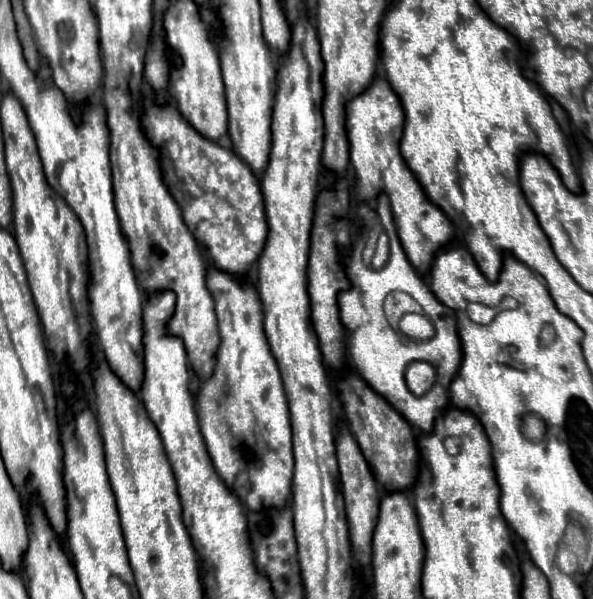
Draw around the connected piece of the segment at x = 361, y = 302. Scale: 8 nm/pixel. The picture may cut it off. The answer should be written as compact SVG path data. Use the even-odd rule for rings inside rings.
M386 195L378 197L378 203L374 209L370 209L368 205L358 205L356 217L360 217L364 221L366 229L372 229L378 225L382 231L386 231L386 235L390 239L390 257L382 269L368 267L362 261L362 249L364 249L364 245L360 241L362 237L358 237L354 241L354 247L350 251L348 265L346 265L346 275L352 283L352 287L338 295L340 319L342 319L342 323L346 327L346 335L348 335L348 339L346 339L348 355L350 355L350 361L352 361L352 367L356 369L356 373L360 373L360 377L364 377L364 381L378 395L388 399L388 403L392 403L392 407L396 407L396 411L400 411L414 429L428 433L428 431L432 431L432 423L436 421L436 415L440 415L440 411L444 411L444 405L448 405L448 383L456 375L456 367L460 367L462 351L460 351L460 339L458 339L458 331L456 331L456 315L452 309L444 307L432 295L432 291L428 289L424 279L416 273L416 269L406 259L406 253L400 245L398 235L396 235L390 201ZM392 291L404 291L404 293L412 295L422 305L422 309L426 311L426 315L432 319L432 323L436 327L436 335L432 339L414 341L414 339L400 335L398 331L394 331L390 327L390 323L384 317L382 303L384 303L384 297ZM412 361L426 361L436 369L436 383L422 397L416 397L408 389L406 379L404 379L406 367Z

